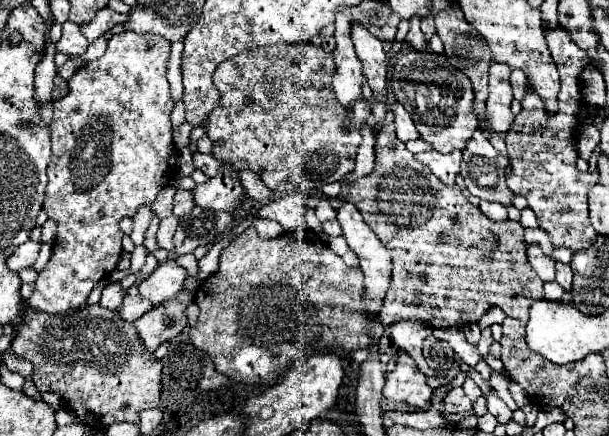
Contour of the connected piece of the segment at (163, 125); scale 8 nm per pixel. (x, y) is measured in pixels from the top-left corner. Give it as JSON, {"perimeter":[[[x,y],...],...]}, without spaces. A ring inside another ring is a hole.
{"perimeter":[[[126,31],[122,35],[114,35],[112,41],[108,41],[108,49],[106,53],[84,65],[82,69],[78,69],[72,79],[68,81],[68,93],[52,103],[52,111],[54,111],[54,121],[52,121],[52,161],[48,165],[48,187],[46,187],[46,199],[44,199],[44,211],[48,213],[50,219],[54,219],[58,223],[58,237],[54,241],[52,247],[52,257],[46,263],[46,267],[38,273],[36,279],[36,289],[32,293],[32,297],[28,299],[28,305],[36,311],[44,311],[44,313],[64,313],[66,309],[76,309],[82,307],[92,291],[92,287],[110,275],[110,271],[116,269],[116,263],[122,255],[122,229],[120,229],[120,221],[124,217],[134,217],[138,213],[138,209],[142,205],[152,205],[158,191],[168,185],[172,181],[172,177],[176,177],[176,157],[178,157],[178,149],[172,141],[172,123],[170,123],[170,113],[174,109],[174,99],[170,97],[170,85],[166,79],[166,71],[168,71],[168,57],[170,57],[170,43],[160,37],[160,35],[138,35],[132,31]]]}

